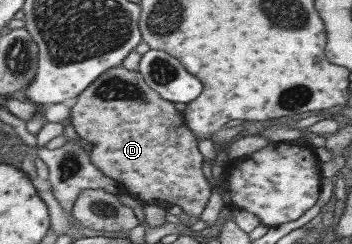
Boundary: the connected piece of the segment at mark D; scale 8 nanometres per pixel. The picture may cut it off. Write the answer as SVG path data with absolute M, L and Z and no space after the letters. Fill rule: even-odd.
M121 65L111 67L92 81L72 102L71 124L77 135L93 143L88 163L98 168L106 177L118 183L127 195L144 204L155 203L163 206L178 206L186 215L199 218L211 187L202 174L202 155L197 149L195 136L187 128L173 103L162 99L152 91L136 70L126 70Z

